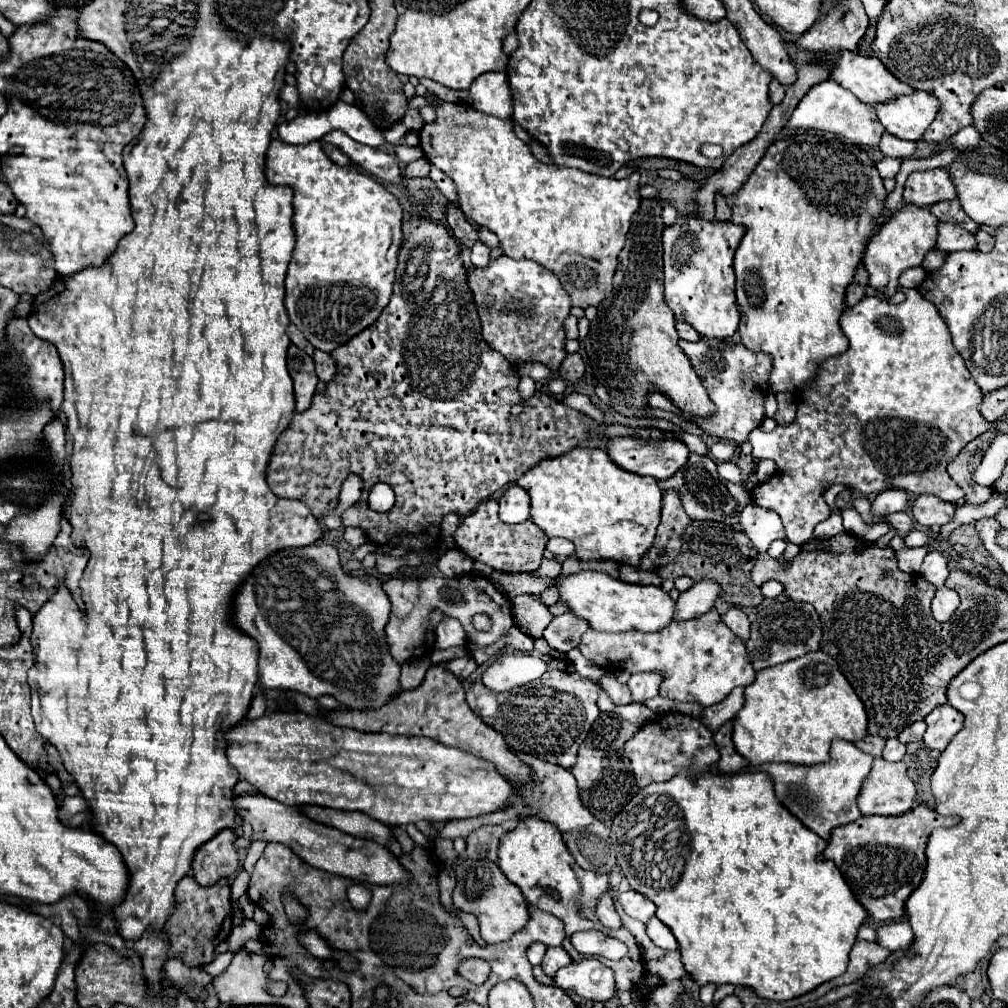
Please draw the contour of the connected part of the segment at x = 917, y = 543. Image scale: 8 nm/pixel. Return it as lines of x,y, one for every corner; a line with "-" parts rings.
911,531
903,537
903,543
905,543
905,547
921,547
927,543
929,537
931,537
931,533
927,533
927,531

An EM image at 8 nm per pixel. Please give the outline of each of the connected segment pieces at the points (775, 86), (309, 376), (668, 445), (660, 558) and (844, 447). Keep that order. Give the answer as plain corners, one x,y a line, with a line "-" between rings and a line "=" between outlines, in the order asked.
773,77
771,83
769,83
769,97
771,97
771,103
773,103
773,105
781,103
783,95
785,95
785,87
783,87
783,85
=
291,345
287,351
287,359
289,359
289,373
293,379
293,395
295,395
295,411
301,413
309,407
313,393
315,393
315,385
317,385
317,375
315,375
315,365
313,359
301,351
299,347
=
611,437
607,439
605,447
603,447
609,455
609,459
629,471
629,473
637,473
637,475
651,475
655,479
667,479
671,477
677,469
681,469
685,465
685,459
689,457
689,449
677,441
677,439
637,439
637,437
=
675,491
663,493
663,511
657,539
647,555
641,559
639,567
659,569
661,565
671,563
681,551
681,535
689,523
691,519
685,515
679,495
=
903,289
903,293
905,293
905,301
901,301
901,303
889,303
881,295
877,295
877,297
869,297
867,295
857,305
845,309
843,315
839,317
839,325
841,325
843,333
849,339
849,349
845,353
841,353
837,359
835,357
825,359
821,363
821,371
817,371
815,379
803,387
803,393
797,393
795,399
797,399
799,405
797,405
795,423
777,425
769,433
761,431
761,429
755,429
749,435
749,439
747,439
753,445
753,457
771,457
775,461
775,465
777,465
775,477
767,479
765,483
757,485
751,491
753,503
759,505
759,507
765,507
765,509
773,509
781,517
781,521
783,521
783,525
787,529
787,539
791,543
805,545
813,537
815,525
826,520
831,515
830,508
825,503
825,499
823,499
823,491
825,491
825,487
829,487
833,483
843,483
845,487
851,487
851,489
855,489
855,491
859,491
863,495
881,493
885,489
903,489
903,491
913,493
913,495
933,493
933,495
937,495
943,501
955,501
955,503
961,503
965,499
965,491
957,483
953,483
953,479
949,477
945,467
947,467
949,459
953,459
953,455
957,455
957,451
961,451
961,447
965,447
977,435
987,431
985,419
981,419
981,413
977,411
977,403
981,403
981,389
977,387
977,383
973,383
973,377
969,375
961,355
955,351
955,347
953,347
953,343
949,339
949,331
943,325
943,319
939,315
939,311
933,307
933,303
923,299
921,293
917,293
917,289

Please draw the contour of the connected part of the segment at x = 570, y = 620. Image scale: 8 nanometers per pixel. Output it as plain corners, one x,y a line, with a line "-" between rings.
563,613
559,617
555,617
545,633
543,633
543,639
549,643
549,647
561,651
561,653
569,653
571,649
575,649
581,641
581,635
587,631
587,623
583,619
577,619
575,615
569,615

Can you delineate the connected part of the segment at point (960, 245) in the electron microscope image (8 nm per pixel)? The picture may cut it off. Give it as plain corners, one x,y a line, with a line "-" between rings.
939,223
937,225
939,237
937,237
937,249
951,253
951,251
969,251
969,249
977,249
977,241
971,233
967,233
965,229
951,225
951,223

